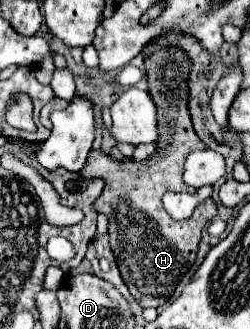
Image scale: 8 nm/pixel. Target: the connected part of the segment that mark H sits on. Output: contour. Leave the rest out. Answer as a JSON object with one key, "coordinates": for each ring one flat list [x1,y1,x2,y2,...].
{"coordinates":[[174,48,156,52,154,56,150,56,146,60,146,78,148,78,148,86,150,86,150,96,152,96,152,100,158,108,160,154,154,154,146,164,140,164,140,162,134,162,134,160,118,162,116,158,104,154,102,150,90,150,86,166,82,168,84,178,104,178,104,182,106,182,104,192,94,202,94,210,104,212,108,216,110,244,112,244,120,274,122,274,130,294,138,300,138,304,142,308,160,308,160,306,166,304,166,300,172,296,172,292,176,290,182,276,192,268,192,264,196,260,196,250,198,250,198,242,200,242,200,234,202,234,204,226,218,214,216,204,198,204,194,208,194,214,188,220,172,220,170,214,162,206,162,196,168,190,190,192,190,194,194,192,190,186,186,186,182,182,184,162,186,162,186,156,190,152,206,148,206,144,196,136,196,132,192,128,192,122,190,122,188,108,186,108,186,102,188,102,188,90,186,90,188,72,190,72,190,60,180,50,174,50]]}

